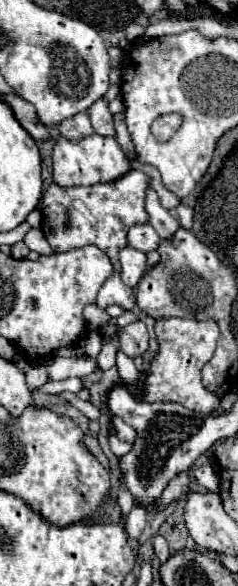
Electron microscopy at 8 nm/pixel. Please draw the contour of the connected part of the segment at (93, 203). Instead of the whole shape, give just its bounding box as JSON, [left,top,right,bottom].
[40,169,150,311]

